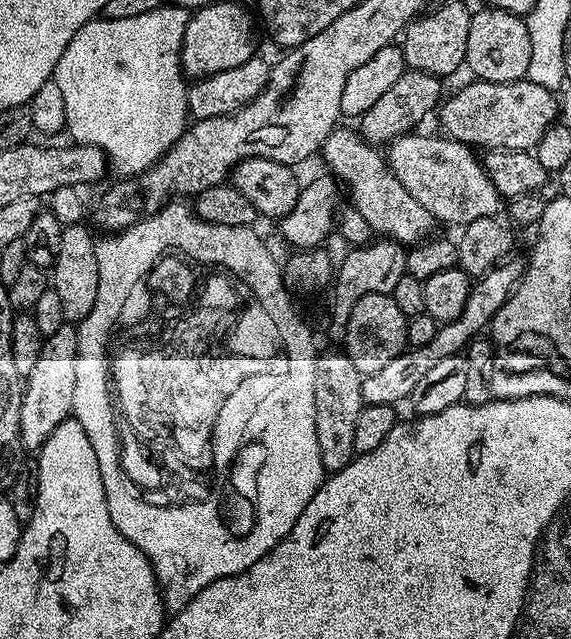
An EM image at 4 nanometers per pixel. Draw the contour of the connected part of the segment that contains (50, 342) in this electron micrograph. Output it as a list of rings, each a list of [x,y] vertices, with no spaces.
[[[73,325],[61,326],[57,332],[45,335],[40,352],[40,360],[36,360],[36,368],[32,368],[30,375],[24,380],[22,391],[22,403],[20,404],[20,432],[22,433],[22,444],[27,451],[37,452],[56,432],[56,428],[65,418],[71,417],[74,405],[72,396],[76,389],[76,356],[78,355],[78,332]]]

